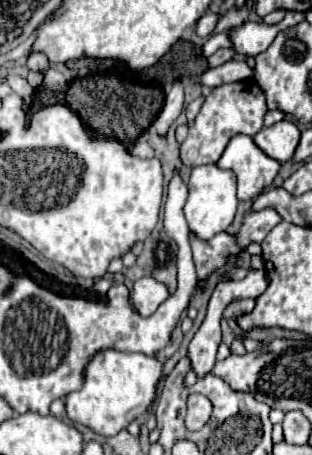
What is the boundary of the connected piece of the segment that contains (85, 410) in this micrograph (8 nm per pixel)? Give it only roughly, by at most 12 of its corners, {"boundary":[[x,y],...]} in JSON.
{"boundary":[[106,349],[66,415],[112,437],[156,399],[162,363]]}

